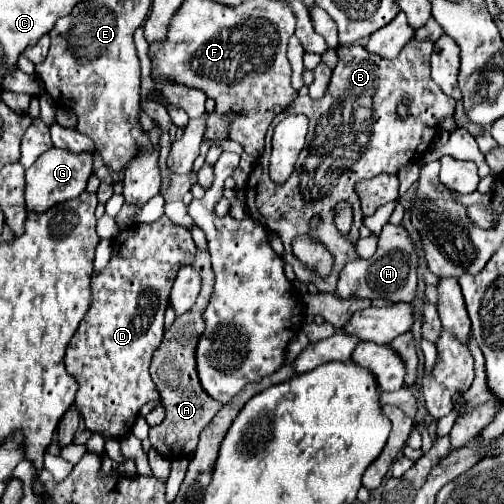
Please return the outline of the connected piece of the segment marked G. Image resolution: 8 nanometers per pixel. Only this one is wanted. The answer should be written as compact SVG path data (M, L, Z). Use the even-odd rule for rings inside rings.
M59 147L47 149L47 153L43 153L43 157L39 157L35 165L27 169L27 207L29 211L47 211L49 207L57 203L79 197L87 187L87 179L91 171L93 171L93 153L87 153L87 151L73 153L69 149L59 149Z

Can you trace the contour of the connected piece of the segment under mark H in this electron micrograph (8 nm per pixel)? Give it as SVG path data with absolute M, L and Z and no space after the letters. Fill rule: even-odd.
M387 223L379 235L379 245L375 255L371 259L355 259L353 263L347 263L339 277L335 293L343 299L383 297L387 301L413 301L417 295L417 267L419 267L417 247L411 241L409 231L403 225Z

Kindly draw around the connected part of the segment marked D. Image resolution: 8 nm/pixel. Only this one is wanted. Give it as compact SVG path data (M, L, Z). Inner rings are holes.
M165 215L155 223L139 223L119 233L113 239L113 255L109 265L101 273L93 273L91 295L93 303L83 317L79 329L69 341L65 353L65 367L79 381L79 393L75 405L83 415L85 427L91 433L105 433L121 439L127 435L139 415L139 409L149 401L159 401L159 391L149 375L149 365L155 349L163 339L163 315L169 305L171 285L183 265L193 265L197 245L191 231L171 223Z

